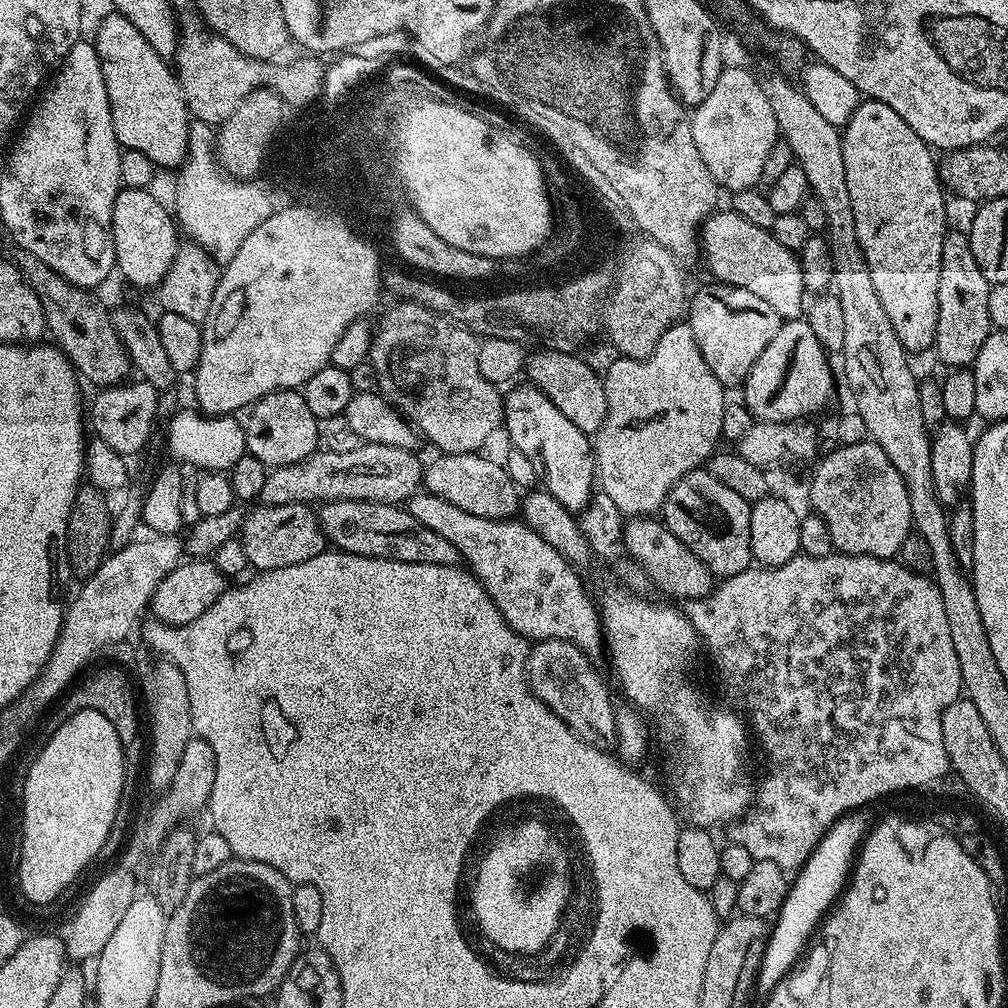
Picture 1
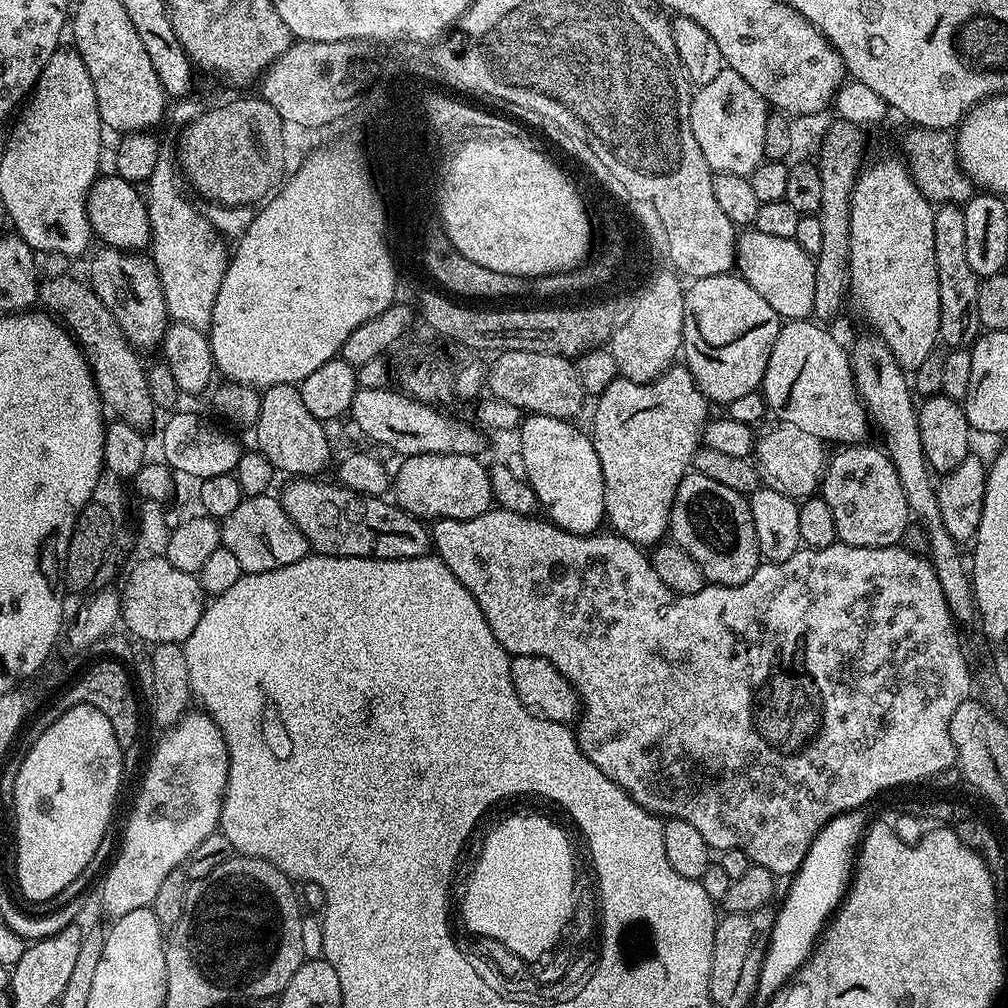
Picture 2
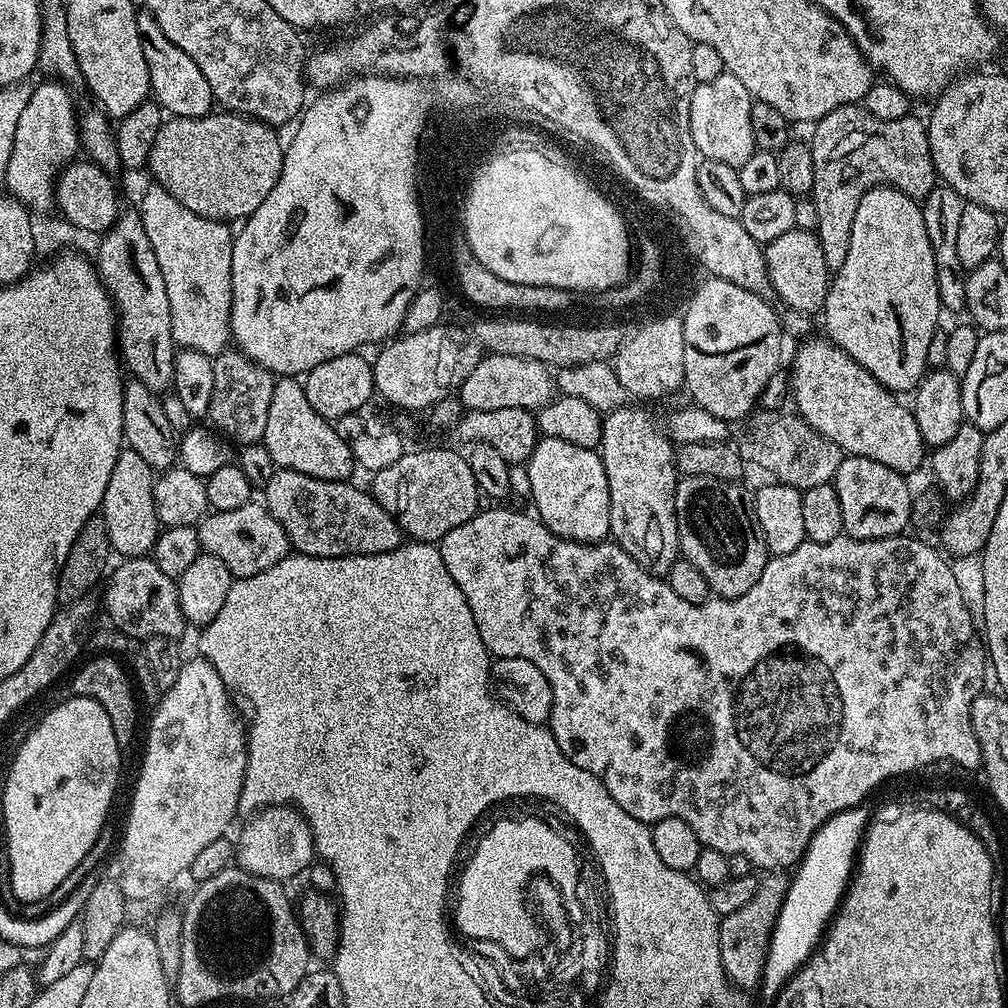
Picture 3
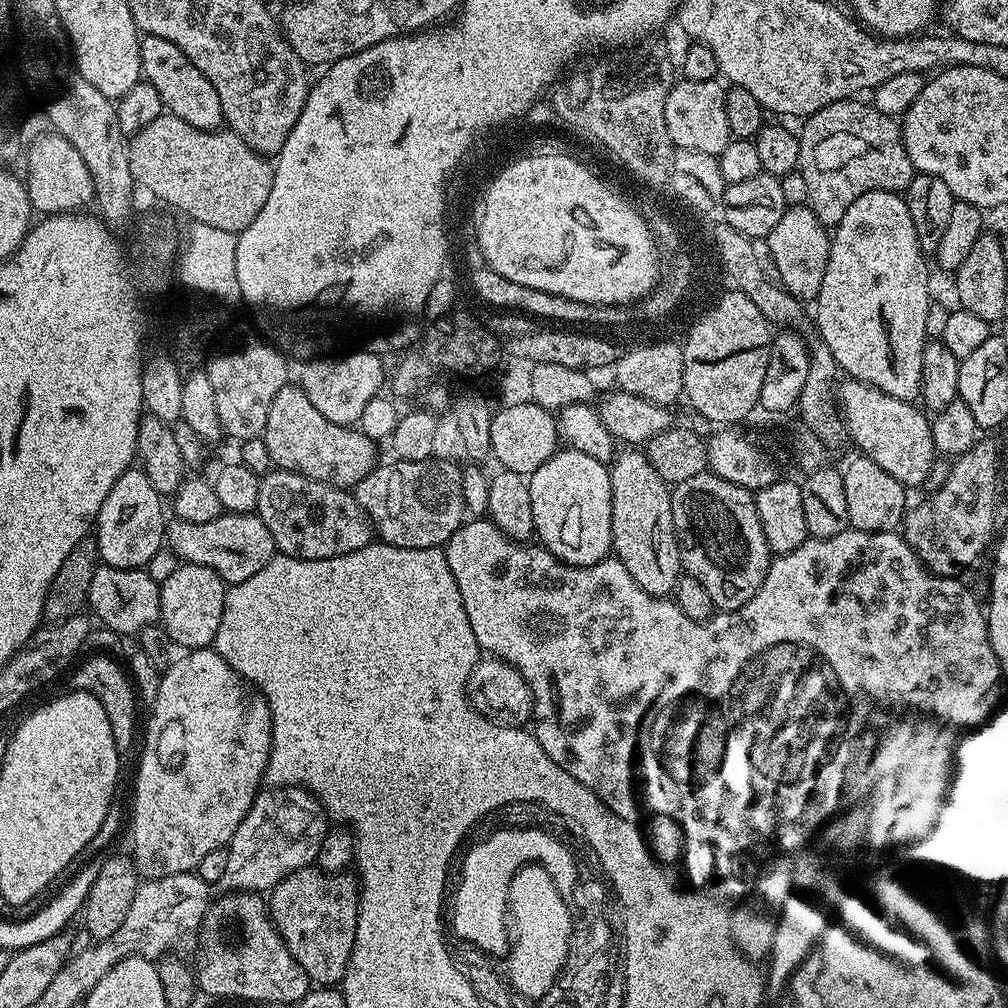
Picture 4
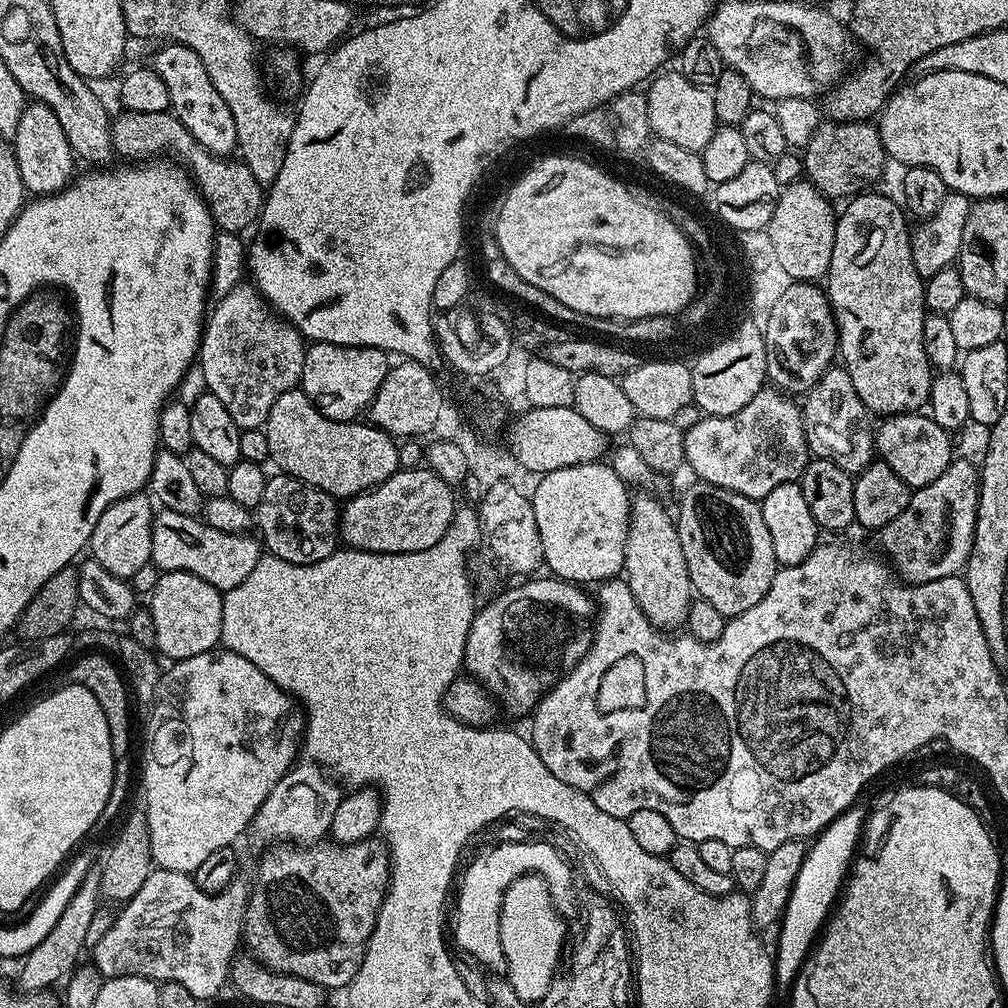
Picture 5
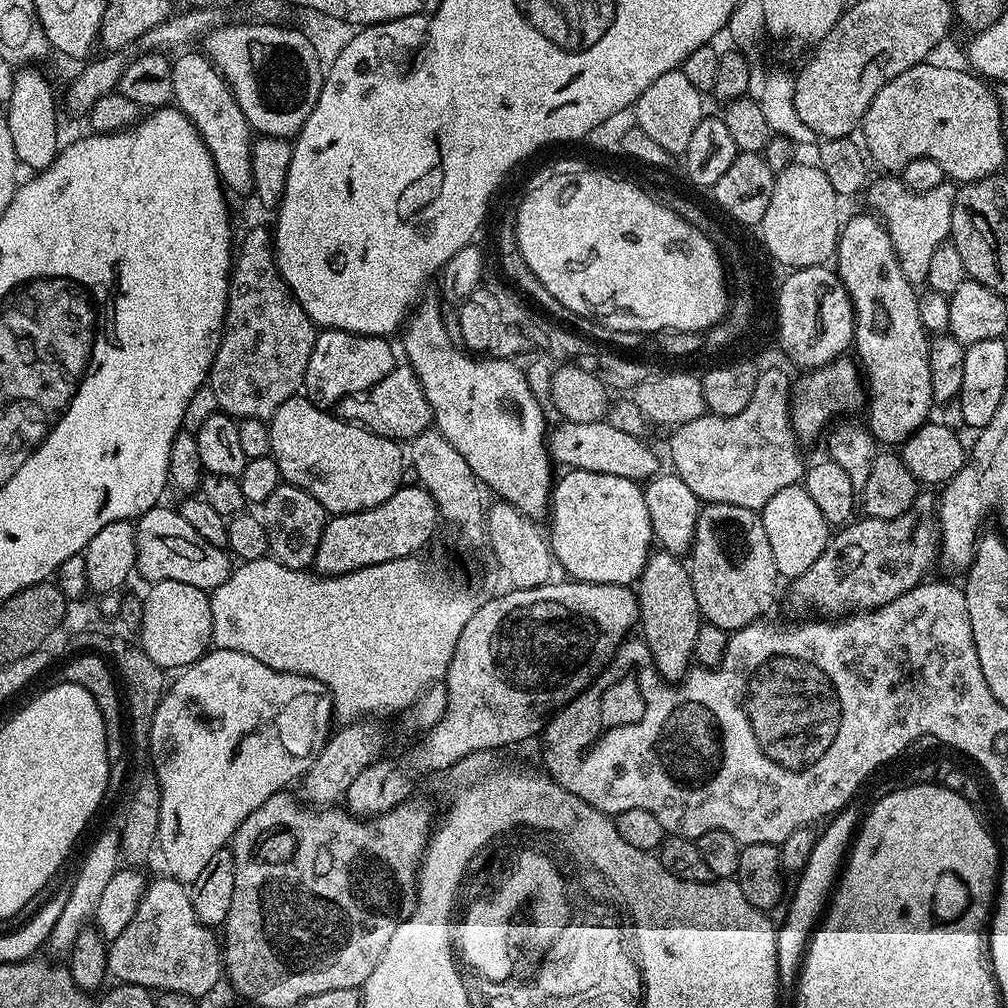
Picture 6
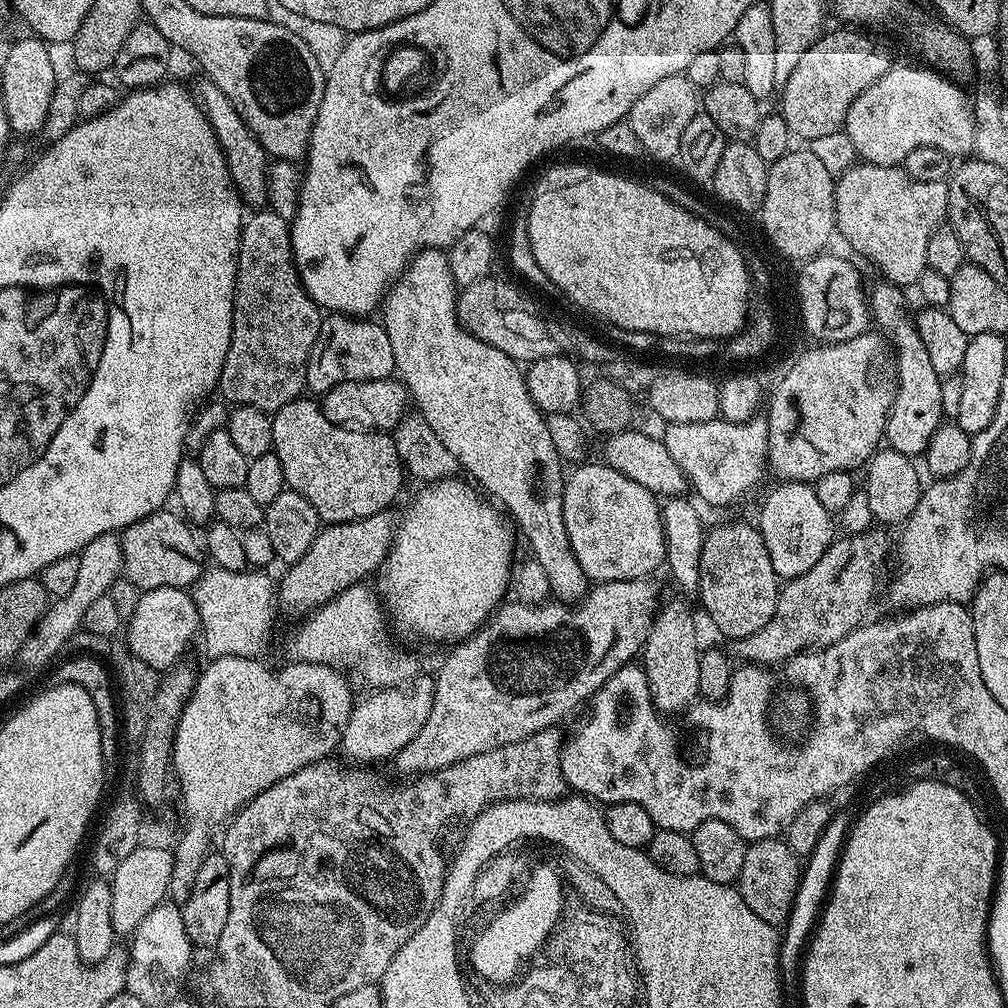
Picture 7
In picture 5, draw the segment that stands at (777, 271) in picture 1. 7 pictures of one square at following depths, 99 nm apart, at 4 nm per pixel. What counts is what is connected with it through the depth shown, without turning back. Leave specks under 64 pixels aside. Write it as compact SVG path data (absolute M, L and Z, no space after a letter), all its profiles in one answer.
M807 179L795 180L793 184L783 185L776 197L776 209L766 229L774 251L782 262L782 268L790 274L795 282L820 282L828 275L830 258L834 250L834 234L836 233L837 209L832 209L833 201L812 185Z

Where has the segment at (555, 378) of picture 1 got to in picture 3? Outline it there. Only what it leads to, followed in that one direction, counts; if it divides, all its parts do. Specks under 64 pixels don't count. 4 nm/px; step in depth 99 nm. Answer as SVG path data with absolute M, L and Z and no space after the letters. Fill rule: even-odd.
M489 353L483 355L476 368L458 389L458 399L467 411L489 412L496 409L526 408L539 410L551 401L555 393L555 379L551 369L536 359L516 355ZM496 385L504 391L496 392Z

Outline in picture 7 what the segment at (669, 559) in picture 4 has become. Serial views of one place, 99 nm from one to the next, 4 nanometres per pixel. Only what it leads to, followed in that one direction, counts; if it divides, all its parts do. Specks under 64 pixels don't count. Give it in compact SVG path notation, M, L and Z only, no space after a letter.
M668 600L665 604L663 601L659 605L642 649L642 667L648 679L652 704L661 714L683 713L700 696L698 662L701 649L696 648L696 620L687 608L688 604L680 600Z

